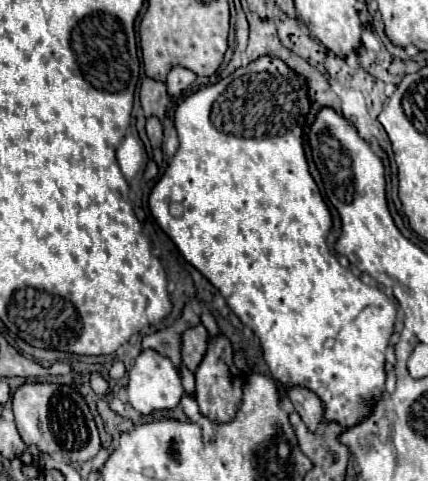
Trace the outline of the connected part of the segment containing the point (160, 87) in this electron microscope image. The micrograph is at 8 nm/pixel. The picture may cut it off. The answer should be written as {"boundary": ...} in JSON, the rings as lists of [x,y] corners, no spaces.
{"boundary":[[[145,77],[141,81],[141,89],[139,89],[139,99],[141,99],[141,107],[145,111],[145,115],[157,115],[159,119],[165,115],[167,103],[169,103],[169,95],[167,95],[167,85],[163,81],[155,81]]]}

